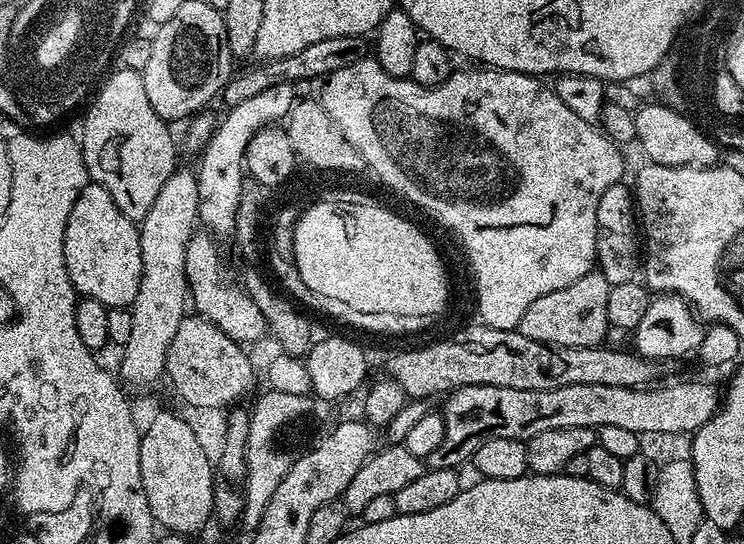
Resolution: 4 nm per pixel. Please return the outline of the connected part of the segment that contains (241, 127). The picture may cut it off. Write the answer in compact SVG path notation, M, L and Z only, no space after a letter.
M279 84L270 86L270 90L262 90L262 94L254 94L254 98L246 98L246 102L238 102L238 106L228 108L225 116L219 117L212 137L203 145L204 157L200 160L200 168L195 169L200 211L198 220L213 237L221 238L220 236L226 235L227 232L228 235L235 233L240 200L244 197L246 187L246 146L250 146L250 138L254 138L258 130L279 125L287 117L298 99L296 91L293 85Z

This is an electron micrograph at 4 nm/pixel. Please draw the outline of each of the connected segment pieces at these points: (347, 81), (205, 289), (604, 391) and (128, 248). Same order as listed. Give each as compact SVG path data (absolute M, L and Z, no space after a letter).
M365 58L350 66L342 66L342 70L334 70L323 81L324 89L318 93L324 112L346 134L346 142L358 150L365 165L385 184L393 188L400 196L405 196L412 204L417 204L424 212L429 212L444 228L449 228L460 239L462 247L468 251L468 260L472 263L472 280L476 283L476 308L480 311L479 319L494 330L516 330L522 322L522 314L530 310L533 302L538 302L542 294L554 294L554 290L562 290L570 286L570 282L578 282L587 272L593 271L596 261L596 232L598 224L598 200L610 186L621 183L624 176L624 156L619 147L613 144L596 124L586 122L558 98L551 87L548 88L543 79L527 76L521 72L502 72L499 68L468 66L465 72L453 71L442 86L423 88L411 78L391 76L382 70L375 58Z
M197 230L193 232L190 242L186 246L186 278L188 279L188 294L190 304L199 315L203 316L222 334L229 336L241 346L256 344L263 338L264 332L269 331L268 319L262 314L252 295L244 291L243 287L234 277L228 273L220 252L216 249L217 241L207 231Z
M688 380L685 384L668 384L665 388L661 386L643 387L643 388L627 388L626 386L593 386L582 384L582 386L558 386L558 390L510 390L506 386L482 386L475 384L474 386L466 386L465 388L457 388L443 401L444 404L444 433L440 436L440 445L432 452L431 467L433 468L456 468L460 463L471 461L472 456L478 450L478 446L482 446L482 442L486 442L490 438L514 438L527 442L530 438L534 438L534 434L543 434L546 430L570 430L570 426L582 426L583 428L600 429L604 426L618 426L620 429L627 429L637 434L644 432L653 432L656 436L676 436L679 432L691 434L697 432L706 422L710 422L710 418L716 412L719 412L722 403L721 389L716 389L712 384L703 384L700 380Z
M88 183L78 194L66 222L64 257L70 282L81 297L102 302L107 308L128 308L138 298L138 286L142 282L142 242L137 221L126 218L122 210L110 198L110 190L101 184Z

